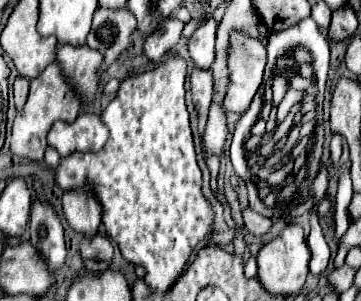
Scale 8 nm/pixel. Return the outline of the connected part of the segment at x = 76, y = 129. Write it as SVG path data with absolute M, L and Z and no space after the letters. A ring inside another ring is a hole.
M96 112L80 114L74 122L58 120L48 132L48 146L62 158L74 152L96 152L104 148L108 140L108 126Z

